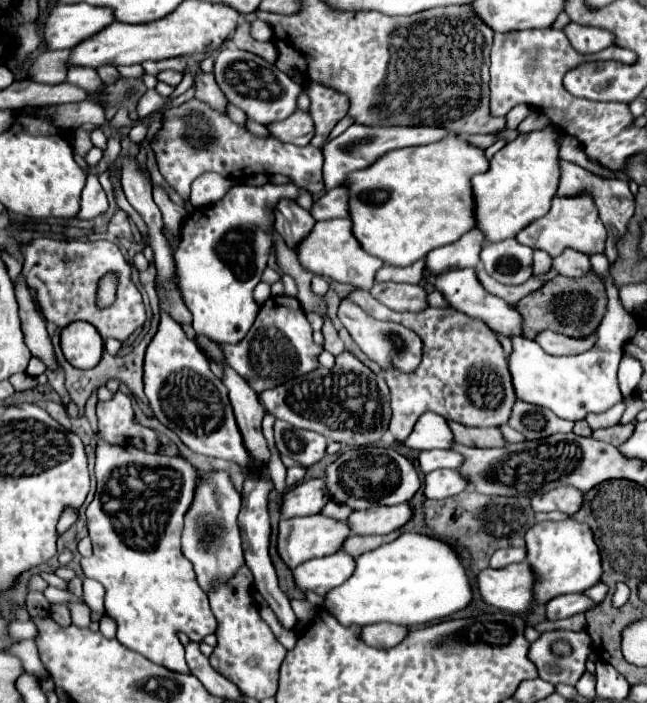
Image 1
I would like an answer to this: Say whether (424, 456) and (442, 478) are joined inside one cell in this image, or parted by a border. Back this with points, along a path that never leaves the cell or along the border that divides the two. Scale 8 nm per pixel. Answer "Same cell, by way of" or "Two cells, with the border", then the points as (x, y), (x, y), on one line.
Two cells, with the border (425, 474), (429, 474), (431, 473), (431, 471), (436, 471), (437, 469), (442, 468), (456, 470)

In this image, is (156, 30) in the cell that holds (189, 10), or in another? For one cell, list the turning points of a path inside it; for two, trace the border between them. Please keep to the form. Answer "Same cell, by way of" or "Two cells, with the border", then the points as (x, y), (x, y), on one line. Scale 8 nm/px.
Same cell, by way of (174, 27)

